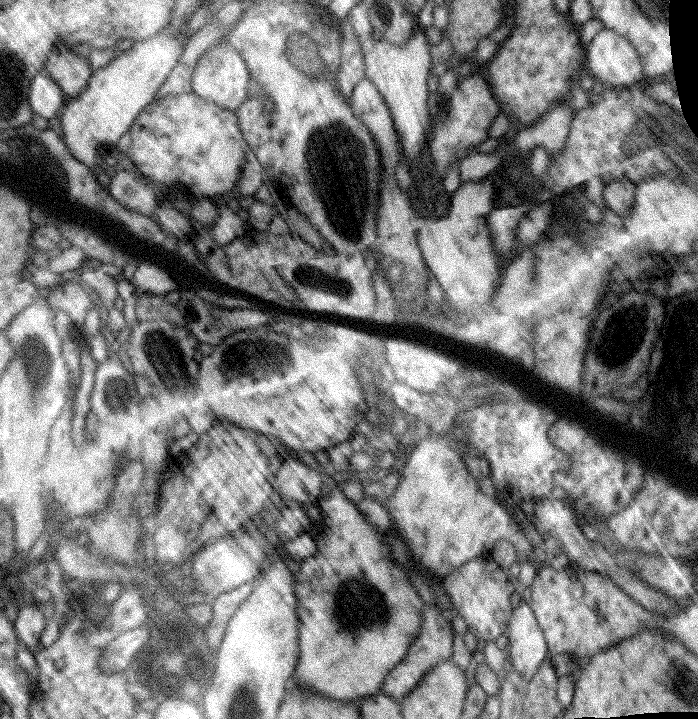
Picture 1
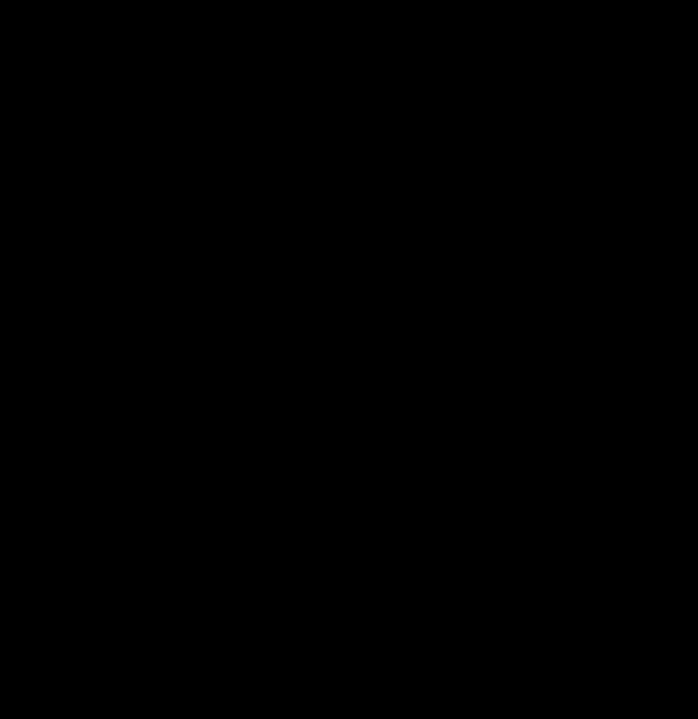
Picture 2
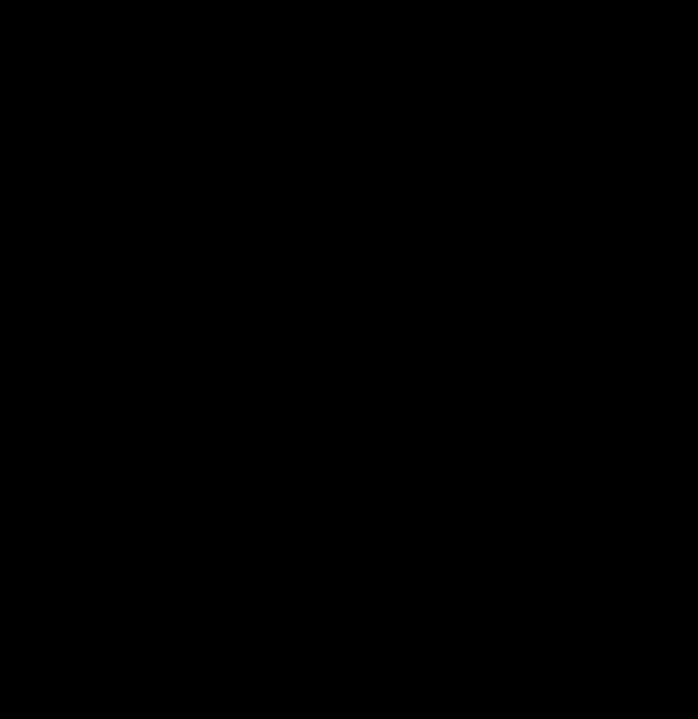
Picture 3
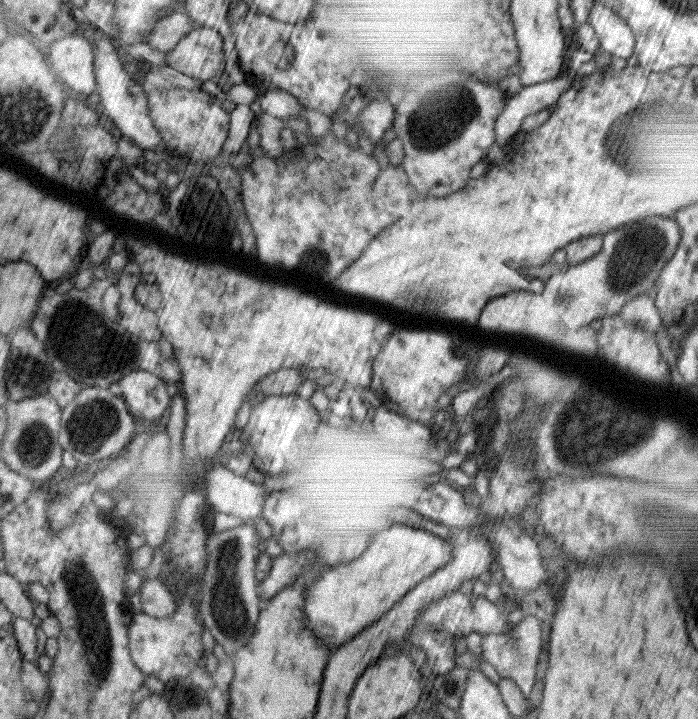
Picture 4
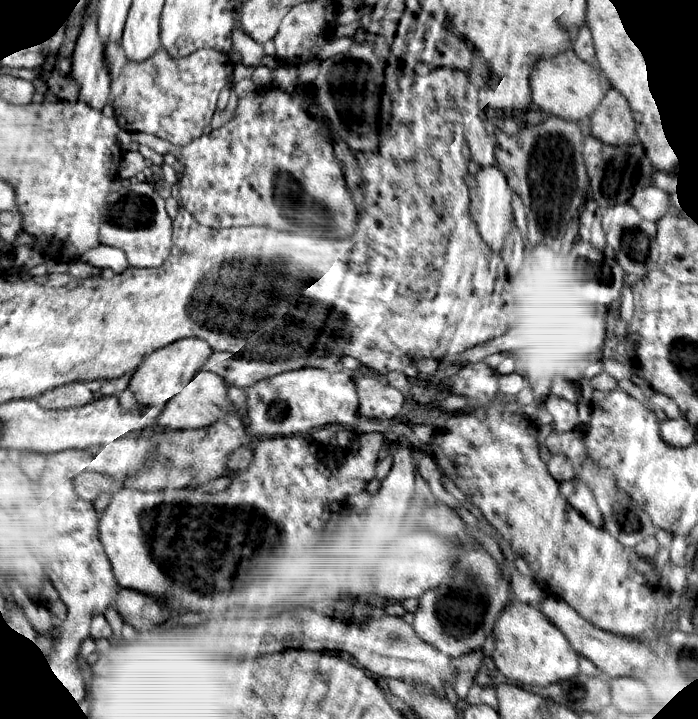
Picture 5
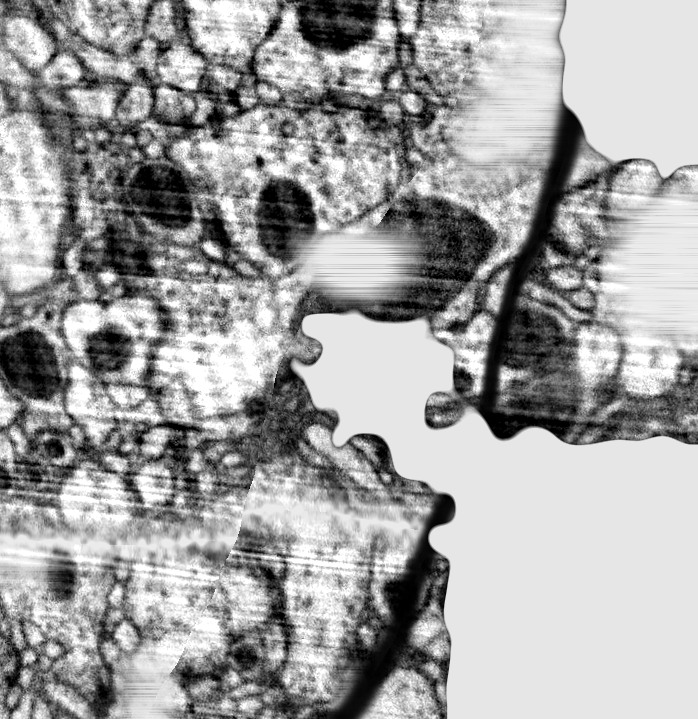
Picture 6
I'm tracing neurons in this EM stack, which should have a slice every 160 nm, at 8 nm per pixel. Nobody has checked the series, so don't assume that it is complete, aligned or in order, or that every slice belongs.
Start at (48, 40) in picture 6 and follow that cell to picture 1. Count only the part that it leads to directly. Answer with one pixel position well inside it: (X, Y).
(47, 97)

